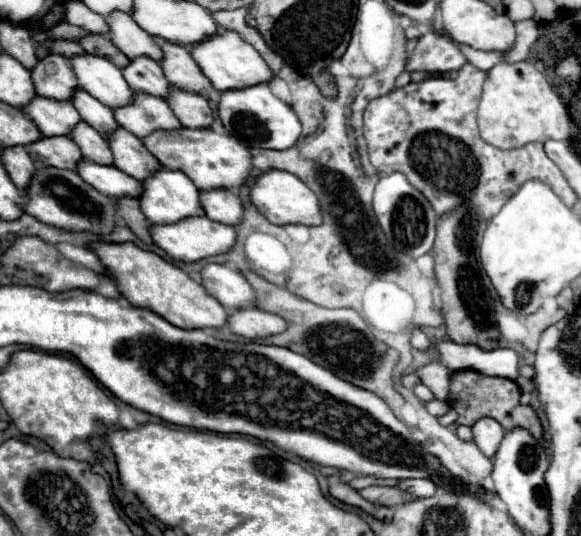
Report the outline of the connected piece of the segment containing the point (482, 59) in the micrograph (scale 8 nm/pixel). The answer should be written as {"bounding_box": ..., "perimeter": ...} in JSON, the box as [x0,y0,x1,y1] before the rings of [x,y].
{"bounding_box":[456,43,504,71],"perimeter":[[[456,43],[456,45],[472,65],[476,65],[484,71],[492,69],[496,63],[500,63],[504,59],[502,51],[478,51],[478,49],[472,49],[470,45],[462,45],[462,43]]]}

